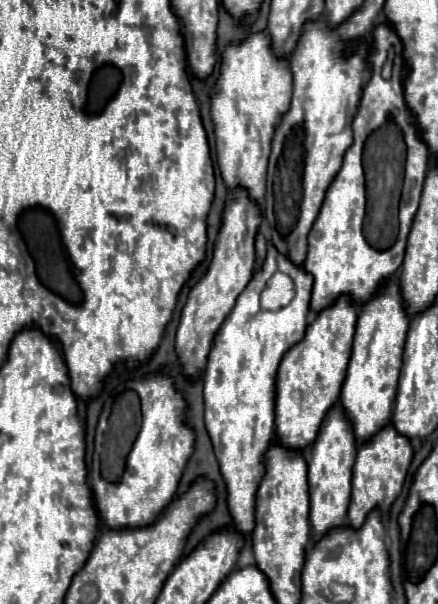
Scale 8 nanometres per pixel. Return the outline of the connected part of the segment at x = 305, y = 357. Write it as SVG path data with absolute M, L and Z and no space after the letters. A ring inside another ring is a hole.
M341 296L331 308L315 316L305 338L283 356L275 392L275 434L279 434L279 442L283 442L283 446L291 446L291 450L305 450L311 446L311 442L315 442L315 430L319 430L319 422L323 422L323 414L339 402L351 356L355 322L357 308L347 296Z

